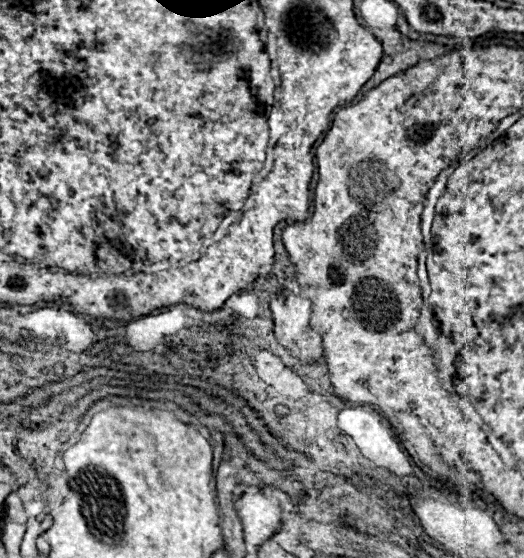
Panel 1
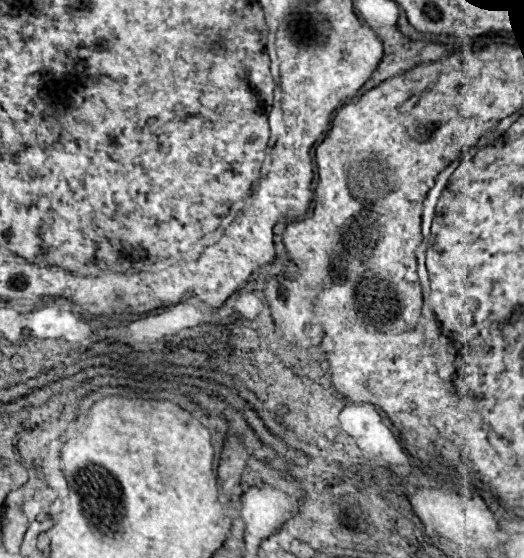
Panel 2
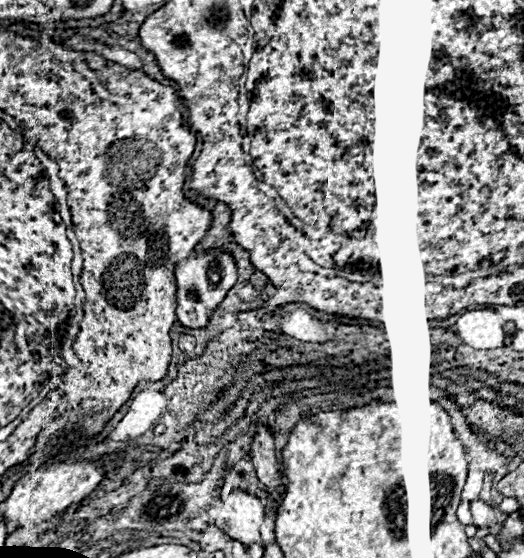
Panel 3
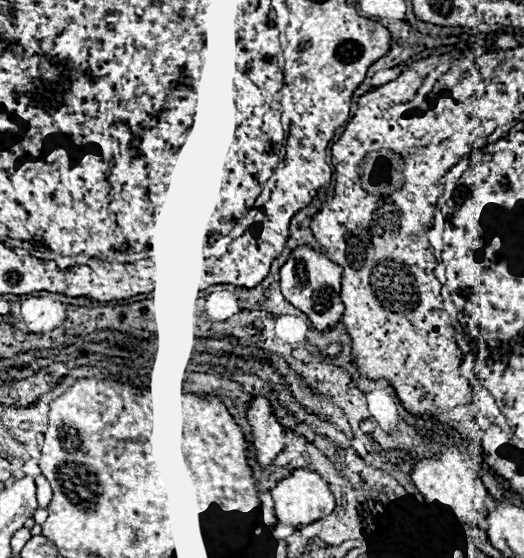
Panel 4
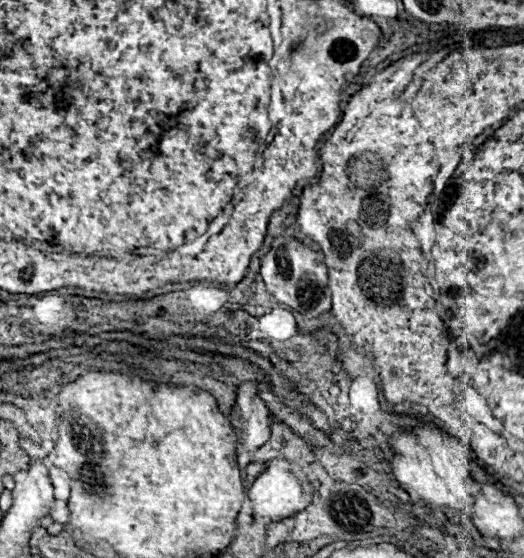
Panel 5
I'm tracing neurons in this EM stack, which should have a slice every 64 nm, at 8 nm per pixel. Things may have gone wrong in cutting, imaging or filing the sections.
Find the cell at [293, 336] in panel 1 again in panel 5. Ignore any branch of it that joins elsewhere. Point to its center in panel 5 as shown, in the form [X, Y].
[295, 274]

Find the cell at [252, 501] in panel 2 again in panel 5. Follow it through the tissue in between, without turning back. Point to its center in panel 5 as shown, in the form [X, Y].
[282, 490]

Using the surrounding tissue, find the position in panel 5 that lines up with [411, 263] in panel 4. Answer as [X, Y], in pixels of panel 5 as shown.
[397, 262]

